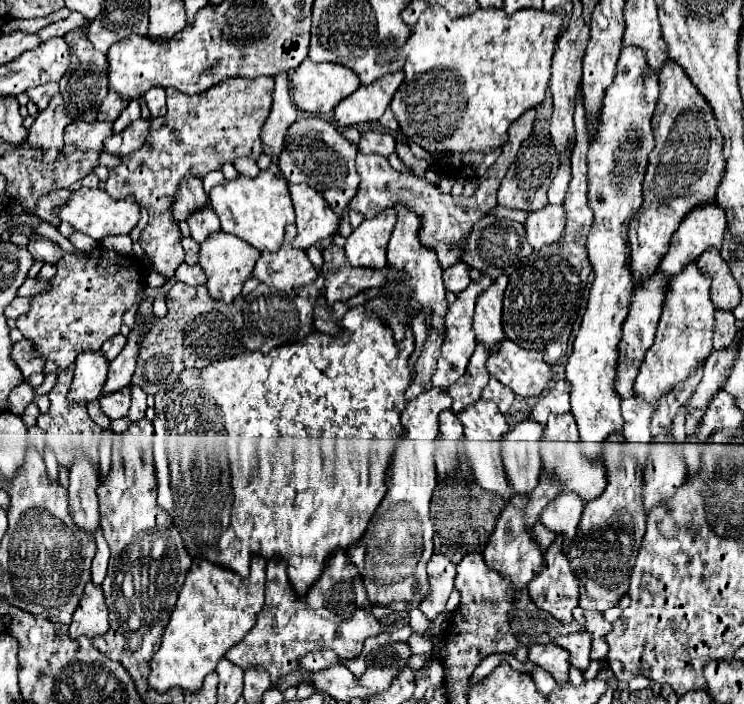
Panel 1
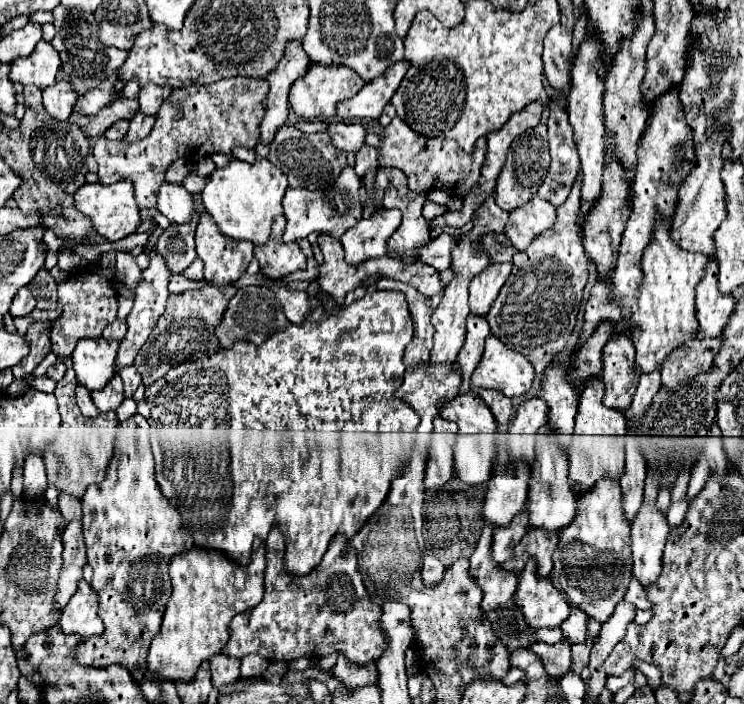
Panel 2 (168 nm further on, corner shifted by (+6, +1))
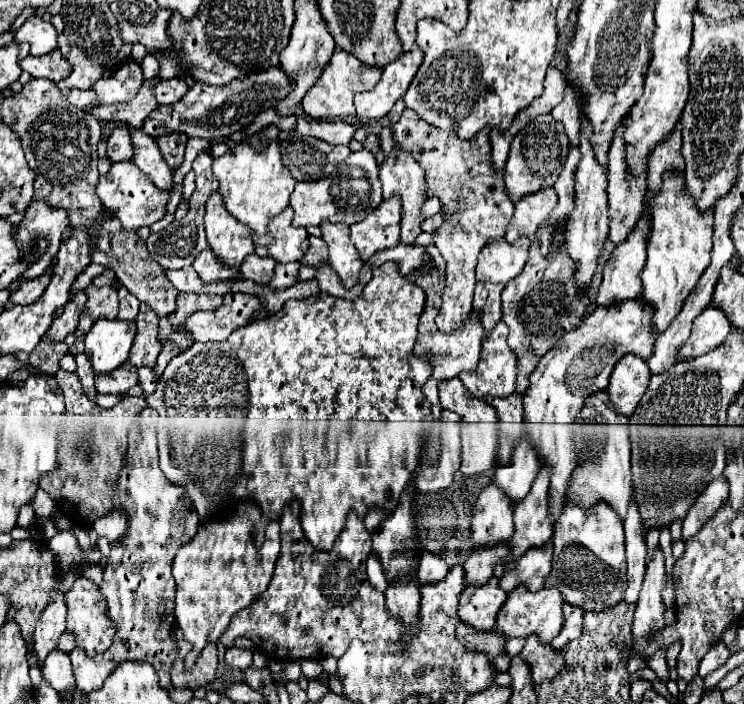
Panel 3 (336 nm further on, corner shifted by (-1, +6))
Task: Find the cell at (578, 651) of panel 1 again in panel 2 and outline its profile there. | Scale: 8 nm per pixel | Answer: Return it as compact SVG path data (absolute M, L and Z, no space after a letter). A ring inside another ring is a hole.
M567 639L555 643L555 645L537 641L529 649L543 659L545 669L551 677L561 677L563 673L567 673L571 669L571 643L567 643Z

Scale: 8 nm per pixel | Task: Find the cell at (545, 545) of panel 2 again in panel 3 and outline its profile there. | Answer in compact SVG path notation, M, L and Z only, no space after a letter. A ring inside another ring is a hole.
M546 544L542 548L530 548L522 558L510 562L504 568L504 576L498 580L502 590L512 592L518 586L526 586L530 592L542 590L544 580L552 570L552 546Z

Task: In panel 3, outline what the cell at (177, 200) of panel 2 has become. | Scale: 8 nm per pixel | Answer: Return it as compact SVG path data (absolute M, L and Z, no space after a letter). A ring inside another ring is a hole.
M130 128L130 138L132 138L132 146L134 146L134 158L132 162L146 172L146 176L162 190L170 190L174 186L172 176L174 172L166 166L166 162L162 160L162 154L156 146L156 140L150 138L146 132Z

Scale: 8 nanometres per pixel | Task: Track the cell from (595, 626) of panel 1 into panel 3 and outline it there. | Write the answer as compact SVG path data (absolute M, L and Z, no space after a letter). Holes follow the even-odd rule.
M564 604L564 606L562 606L562 612L564 612L564 624L562 624L562 630L560 630L560 634L550 642L550 646L552 646L554 650L560 650L562 646L566 646L568 642L576 640L576 638L582 634L584 610L578 608L578 606Z

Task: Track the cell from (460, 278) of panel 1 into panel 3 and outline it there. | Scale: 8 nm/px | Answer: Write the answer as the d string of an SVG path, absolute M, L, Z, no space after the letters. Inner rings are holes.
M322 222L320 230L330 250L330 258L328 258L330 266L336 270L342 284L346 288L352 288L358 282L358 272L364 266L364 262L360 260L358 250L350 242L350 226Z

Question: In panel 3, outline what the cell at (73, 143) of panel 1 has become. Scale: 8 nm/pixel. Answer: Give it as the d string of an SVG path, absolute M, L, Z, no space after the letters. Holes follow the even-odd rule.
M146 80L138 92L138 96L124 104L110 104L110 106L98 106L92 110L92 116L96 120L104 120L110 124L128 124L134 128L142 128L142 122L148 118L148 114L158 106L152 82Z

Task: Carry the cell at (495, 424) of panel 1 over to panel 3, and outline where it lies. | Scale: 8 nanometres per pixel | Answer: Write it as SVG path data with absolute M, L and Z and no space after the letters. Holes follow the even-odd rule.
M458 378L442 380L438 390L442 408L456 412L462 418L462 422L498 422L494 408L486 404L486 400L468 394L468 390Z

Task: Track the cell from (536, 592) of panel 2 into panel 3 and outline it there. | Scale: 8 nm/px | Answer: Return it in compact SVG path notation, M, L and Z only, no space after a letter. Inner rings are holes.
M520 586L508 594L508 600L504 602L504 606L496 616L494 630L504 638L528 638L534 634L542 644L548 644L562 628L562 604L564 598L556 588L528 592L524 586Z

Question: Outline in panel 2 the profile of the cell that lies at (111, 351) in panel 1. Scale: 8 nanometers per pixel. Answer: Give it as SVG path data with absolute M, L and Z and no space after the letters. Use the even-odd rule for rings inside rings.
M115 321L111 325L107 325L103 329L103 339L115 339L115 341L121 341L125 337L125 331L127 331L127 325L125 321Z

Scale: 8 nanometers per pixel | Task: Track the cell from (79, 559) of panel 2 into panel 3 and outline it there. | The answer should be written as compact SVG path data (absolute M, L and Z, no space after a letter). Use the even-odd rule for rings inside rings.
M68 574L62 580L62 594L54 598L52 604L48 604L48 608L42 612L40 622L36 624L34 630L34 650L38 656L38 666L44 666L46 656L56 648L60 634L66 630L66 602L64 602L64 594L70 590L70 586L74 584L74 580L78 578L78 574Z

